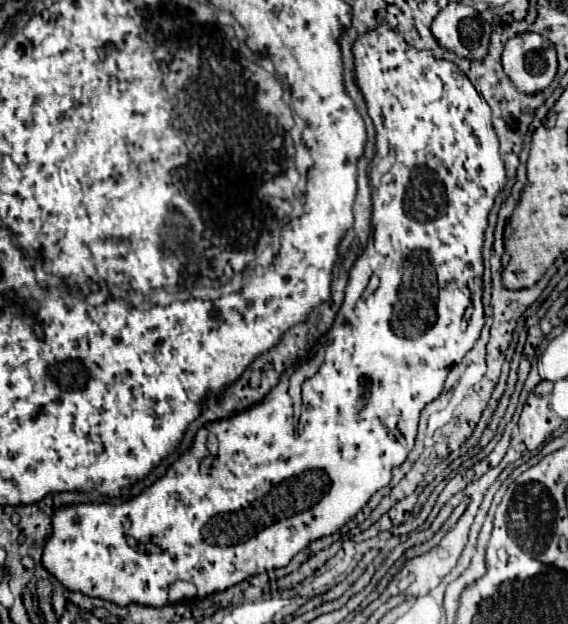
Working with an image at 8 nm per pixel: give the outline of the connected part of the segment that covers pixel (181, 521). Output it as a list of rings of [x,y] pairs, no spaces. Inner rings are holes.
[[[378,26],[378,28],[376,28],[376,30],[372,30],[372,32],[366,32],[366,34],[360,34],[360,36],[358,36],[358,40],[356,40],[356,44],[354,44],[354,58],[356,58],[356,82],[358,82],[358,86],[360,86],[360,90],[362,90],[362,94],[364,94],[364,98],[366,98],[366,106],[368,106],[368,114],[370,114],[370,116],[372,116],[372,120],[374,120],[374,128],[376,128],[376,156],[374,156],[374,160],[372,160],[372,166],[378,166],[378,164],[380,164],[380,162],[382,162],[382,160],[384,160],[384,158],[386,158],[386,163],[392,163],[392,166],[388,166],[388,170],[386,170],[386,172],[382,172],[382,176],[380,176],[380,182],[378,182],[378,186],[374,186],[374,188],[372,188],[372,192],[373,192],[373,194],[372,194],[372,238],[370,238],[370,240],[368,240],[368,244],[366,244],[366,248],[364,248],[364,252],[362,252],[362,254],[360,254],[360,256],[358,256],[358,260],[356,260],[356,264],[354,264],[354,266],[352,266],[352,270],[350,270],[350,280],[348,280],[348,286],[346,286],[346,298],[344,298],[344,304],[342,304],[342,308],[340,308],[340,312],[338,312],[338,314],[336,314],[336,320],[334,320],[334,326],[332,326],[332,330],[330,330],[330,332],[328,332],[328,338],[330,338],[330,340],[325,340],[325,341],[321,341],[321,342],[320,342],[320,343],[319,343],[319,344],[318,344],[318,346],[317,346],[317,347],[316,347],[316,348],[317,348],[317,349],[314,349],[314,351],[311,351],[311,356],[313,356],[313,357],[310,357],[310,358],[309,358],[309,359],[307,359],[307,360],[306,360],[306,361],[305,361],[305,362],[302,362],[302,363],[300,363],[300,364],[299,364],[299,365],[296,365],[296,366],[295,366],[295,367],[294,367],[294,368],[293,368],[293,369],[292,369],[292,370],[290,370],[290,373],[289,373],[289,394],[290,394],[290,396],[291,396],[291,398],[292,398],[292,399],[293,399],[293,405],[294,405],[294,410],[292,410],[292,404],[290,404],[290,396],[288,396],[288,378],[282,378],[282,380],[280,380],[280,384],[278,384],[278,386],[276,386],[276,388],[272,388],[272,392],[270,392],[270,394],[268,394],[268,396],[266,396],[266,398],[264,398],[264,400],[262,400],[262,402],[260,402],[260,404],[254,404],[254,406],[252,406],[252,408],[248,408],[248,410],[246,410],[246,412],[242,412],[242,414],[236,414],[236,416],[232,416],[232,418],[228,418],[228,420],[218,420],[218,422],[212,422],[212,424],[208,424],[208,430],[200,430],[200,432],[198,432],[198,434],[196,434],[196,440],[194,440],[194,446],[192,446],[192,450],[190,450],[190,454],[184,454],[184,456],[180,456],[180,460],[176,460],[176,462],[174,462],[174,464],[172,464],[172,466],[170,466],[170,468],[168,468],[168,472],[166,472],[166,476],[164,476],[164,478],[160,478],[160,480],[158,480],[158,482],[154,482],[154,484],[152,484],[152,486],[150,486],[150,488],[146,488],[146,490],[144,490],[144,492],[142,492],[142,494],[140,494],[140,496],[136,496],[136,498],[132,498],[132,500],[128,500],[128,502],[124,502],[124,504],[118,504],[118,506],[112,506],[112,504],[80,504],[80,506],[70,506],[70,508],[60,508],[60,510],[56,510],[56,514],[54,514],[54,516],[52,516],[52,526],[54,526],[54,532],[52,532],[52,536],[50,536],[50,538],[48,538],[48,540],[46,540],[46,546],[44,546],[44,568],[46,568],[46,570],[48,570],[48,572],[50,572],[50,574],[54,574],[54,576],[56,576],[56,578],[58,578],[58,580],[60,580],[60,582],[62,582],[62,584],[64,584],[64,586],[66,586],[66,588],[68,588],[68,590],[72,590],[72,592],[82,592],[82,594],[86,594],[86,596],[92,596],[92,598],[102,598],[102,600],[108,600],[108,602],[114,602],[114,604],[118,604],[118,606],[128,606],[128,604],[142,604],[142,606],[154,606],[154,608],[160,608],[160,606],[166,606],[166,604],[168,604],[168,600],[166,600],[166,596],[168,596],[168,586],[170,586],[170,584],[174,584],[174,582],[176,582],[176,580],[184,580],[184,582],[192,582],[192,584],[196,584],[196,588],[198,588],[198,596],[200,596],[200,598],[204,598],[204,596],[210,596],[210,594],[216,594],[216,592],[224,592],[224,590],[226,590],[226,588],[230,588],[230,586],[234,586],[234,584],[238,584],[238,582],[242,582],[242,580],[246,580],[246,578],[250,578],[250,576],[254,576],[254,574],[262,574],[262,572],[268,572],[268,570],[274,570],[274,568],[282,568],[282,566],[286,566],[286,564],[288,564],[288,562],[290,562],[290,560],[292,560],[292,558],[294,558],[294,556],[296,556],[296,554],[298,554],[298,552],[300,552],[300,550],[304,550],[304,548],[306,548],[306,546],[308,546],[308,544],[310,544],[310,542],[314,542],[314,540],[318,540],[318,538],[324,538],[324,536],[330,536],[330,534],[334,534],[334,532],[338,532],[338,530],[340,530],[340,528],[342,528],[342,526],[344,526],[344,524],[348,524],[348,522],[350,522],[350,520],[352,520],[352,518],[354,518],[354,516],[356,516],[356,514],[358,514],[358,512],[360,512],[360,510],[362,510],[362,508],[364,508],[364,506],[366,506],[366,504],[368,504],[368,500],[370,500],[370,498],[372,498],[372,496],[374,496],[374,494],[376,494],[376,492],[378,492],[378,490],[380,490],[380,488],[384,488],[384,486],[386,486],[386,484],[388,484],[388,482],[390,482],[390,480],[392,480],[392,468],[394,468],[394,466],[400,466],[400,464],[402,464],[402,462],[404,462],[404,460],[406,460],[406,456],[408,456],[408,452],[410,452],[410,450],[412,450],[412,446],[414,446],[414,438],[416,438],[416,428],[418,428],[418,416],[420,416],[420,410],[422,410],[422,408],[424,408],[424,406],[426,406],[426,404],[428,404],[428,402],[432,402],[432,400],[436,400],[436,398],[438,398],[438,396],[440,396],[440,392],[442,392],[442,388],[444,388],[444,380],[446,380],[446,376],[448,376],[448,372],[450,372],[450,368],[452,368],[452,366],[454,366],[454,364],[458,364],[458,362],[462,362],[462,358],[464,358],[464,354],[466,354],[466,352],[468,352],[468,350],[470,350],[470,348],[472,348],[472,346],[474,346],[474,344],[476,344],[476,340],[478,340],[478,336],[480,336],[480,332],[482,332],[482,328],[484,328],[484,306],[482,306],[482,292],[484,292],[484,286],[482,286],[482,274],[484,274],[484,262],[482,262],[482,246],[484,246],[484,230],[486,230],[486,226],[488,226],[488,214],[490,214],[490,210],[492,210],[492,204],[494,204],[494,198],[496,198],[496,194],[498,194],[498,192],[500,192],[500,190],[502,190],[502,188],[504,188],[504,186],[506,186],[506,170],[504,170],[504,162],[502,162],[502,160],[500,160],[500,150],[498,150],[498,138],[496,138],[496,134],[494,134],[494,128],[492,128],[492,118],[490,118],[490,106],[488,106],[488,104],[486,104],[486,102],[484,102],[484,100],[482,100],[482,96],[480,96],[480,94],[478,94],[478,92],[476,92],[476,88],[474,88],[474,86],[472,86],[472,82],[470,82],[470,80],[468,80],[468,76],[466,76],[466,74],[462,74],[462,72],[460,72],[460,70],[458,70],[458,68],[456,68],[456,64],[452,64],[452,62],[446,62],[446,60],[436,60],[436,58],[434,58],[434,54],[432,54],[432,52],[428,52],[428,50],[416,50],[416,48],[414,48],[414,46],[408,46],[408,44],[406,44],[406,42],[404,42],[404,40],[402,40],[402,36],[400,36],[400,34],[398,34],[398,32],[392,32],[392,30],[388,30],[388,28],[386,28],[386,26]],[[372,276],[376,276],[376,278],[378,278],[378,288],[376,288],[376,290],[374,290],[374,292],[370,292],[370,296],[366,296],[366,298],[364,298],[364,292],[366,292],[366,290],[368,290],[368,284],[370,284],[370,280],[372,280]],[[301,410],[302,410],[302,414],[300,414],[300,418],[298,418],[298,424],[296,424],[296,434],[294,434],[294,420],[292,420],[292,414],[294,414],[294,412],[301,412]],[[206,432],[208,432],[208,434],[210,434],[210,432],[212,432],[212,434],[214,434],[214,436],[216,436],[216,440],[218,440],[218,454],[216,454],[216,456],[212,456],[212,454],[210,454],[210,450],[208,450],[208,442],[206,442]],[[146,542],[154,542],[154,544],[156,544],[156,546],[158,546],[158,548],[162,548],[162,552],[156,552],[156,554],[154,554],[154,552],[150,552],[150,550],[148,550],[148,548],[146,548]]]

